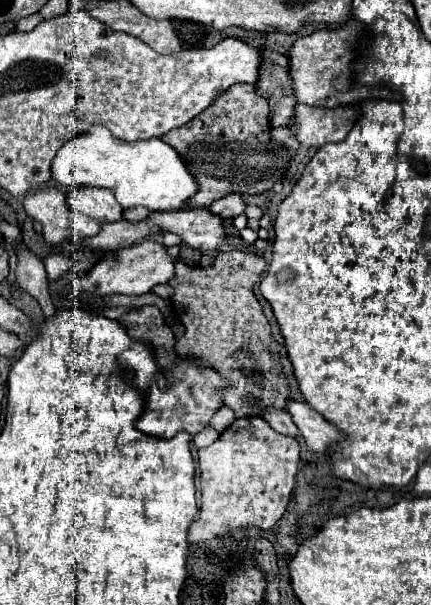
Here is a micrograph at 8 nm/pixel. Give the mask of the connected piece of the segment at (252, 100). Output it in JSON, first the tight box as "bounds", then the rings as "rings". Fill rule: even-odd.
{"bounds":[162,84,284,208],"rings":[[[234,84],[228,94],[220,94],[208,110],[192,118],[186,126],[170,130],[162,142],[172,146],[198,182],[198,192],[186,200],[184,208],[208,208],[212,202],[232,194],[262,194],[284,176],[284,148],[270,138],[268,102],[256,94],[254,84]]]}

